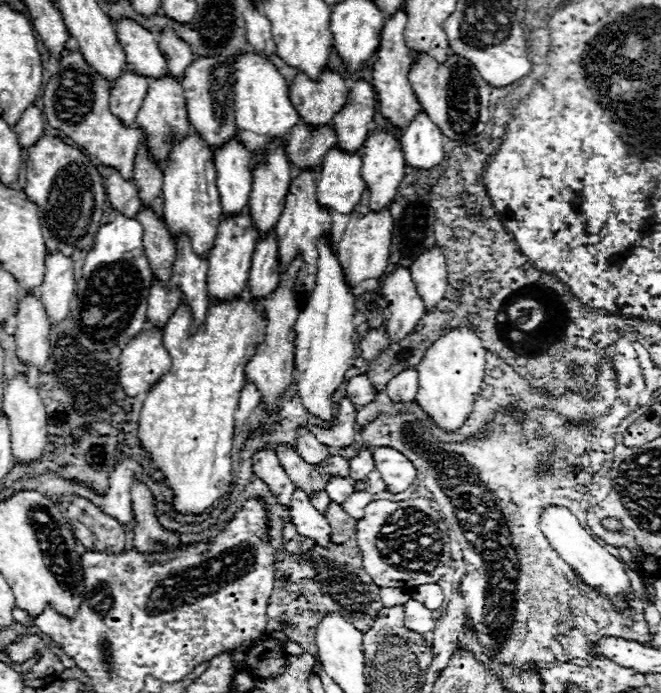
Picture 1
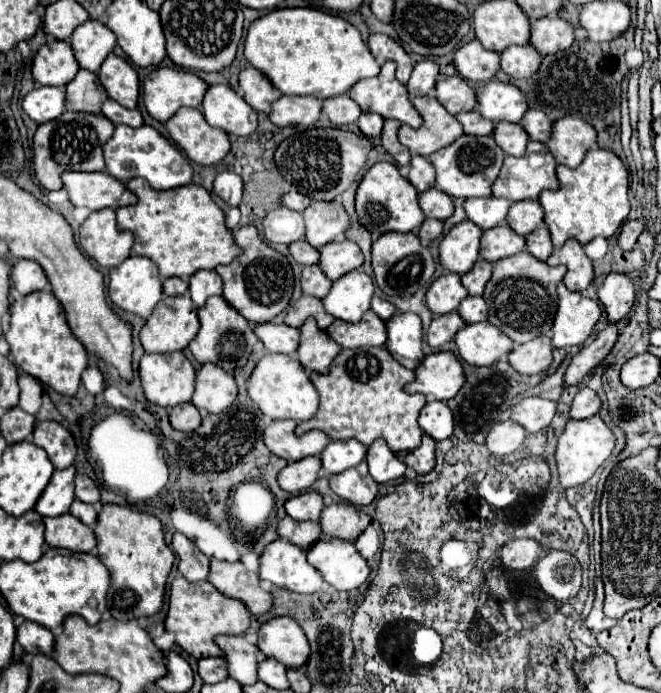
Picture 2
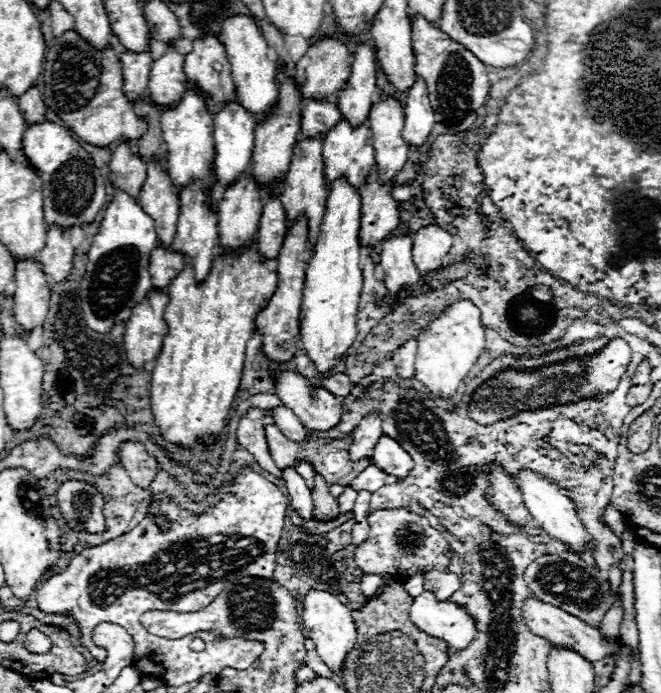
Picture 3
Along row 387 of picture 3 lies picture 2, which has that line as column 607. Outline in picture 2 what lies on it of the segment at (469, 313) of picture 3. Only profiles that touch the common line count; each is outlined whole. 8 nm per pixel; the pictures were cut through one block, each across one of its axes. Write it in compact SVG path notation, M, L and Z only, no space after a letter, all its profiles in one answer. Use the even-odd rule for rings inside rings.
M600 416L586 418L586 420L570 420L558 438L556 446L556 464L558 464L558 474L560 474L560 486L562 488L572 488L588 482L594 472L608 460L614 452L616 446L616 436L614 432L604 424Z

